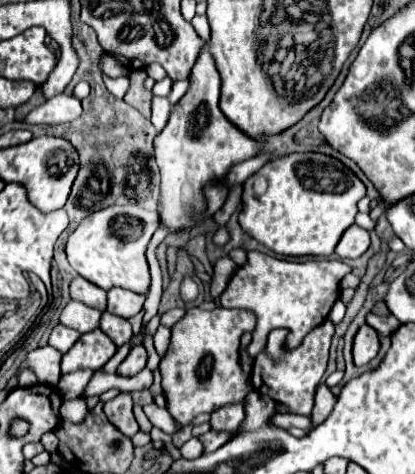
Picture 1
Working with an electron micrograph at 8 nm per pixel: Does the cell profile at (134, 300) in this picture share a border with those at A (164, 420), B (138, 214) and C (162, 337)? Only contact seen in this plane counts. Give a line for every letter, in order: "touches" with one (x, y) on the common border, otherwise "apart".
A: apart
B: touches (127, 290)
C: apart

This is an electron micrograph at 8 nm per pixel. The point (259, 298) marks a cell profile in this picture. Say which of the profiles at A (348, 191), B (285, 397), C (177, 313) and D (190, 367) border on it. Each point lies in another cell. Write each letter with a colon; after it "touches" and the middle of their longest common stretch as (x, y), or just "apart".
A: touches (324, 257)
B: touches (267, 337)
C: apart
D: touches (249, 310)

